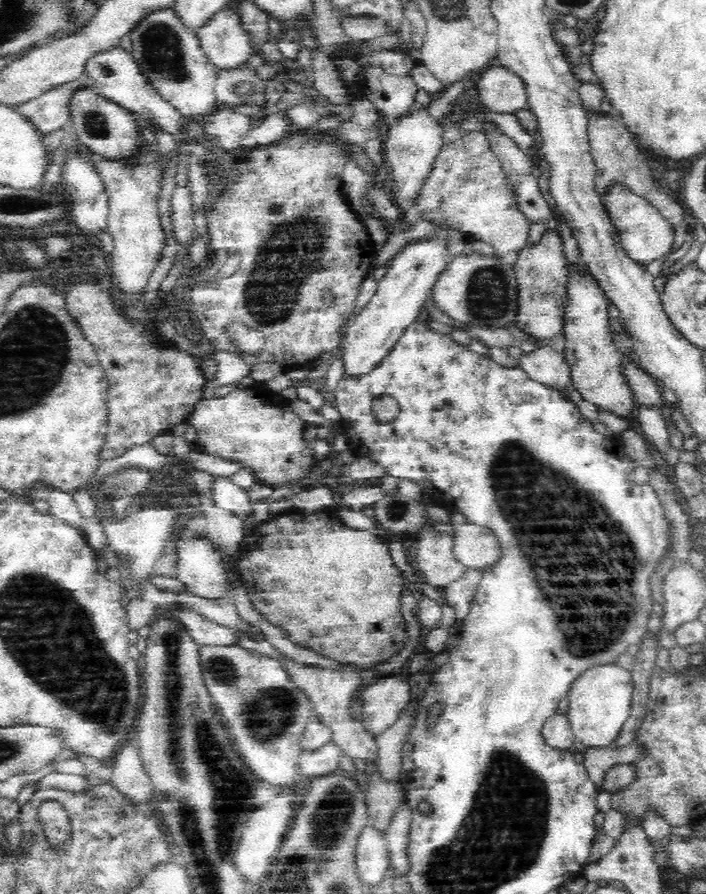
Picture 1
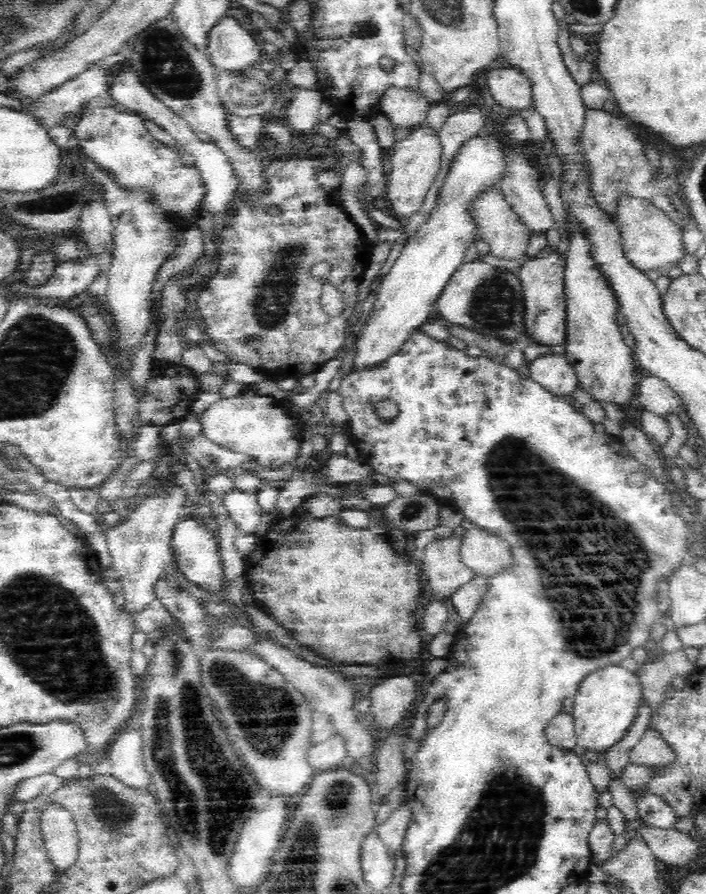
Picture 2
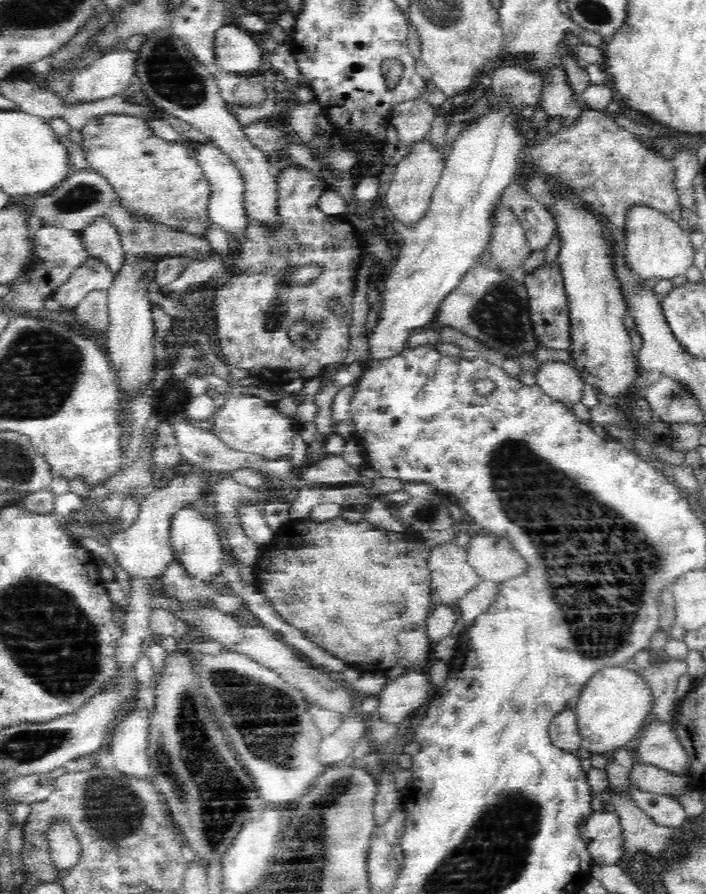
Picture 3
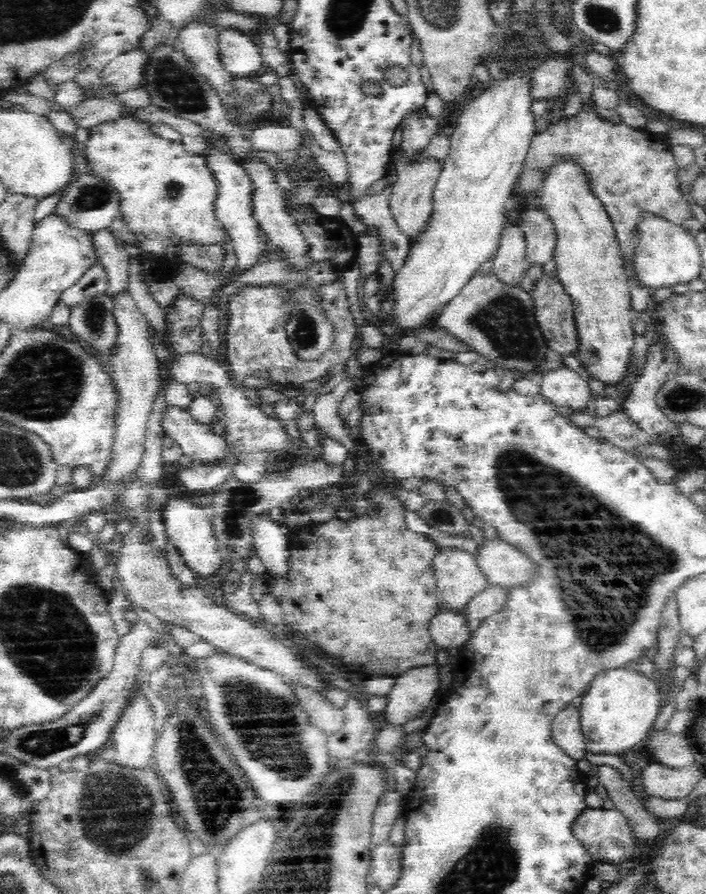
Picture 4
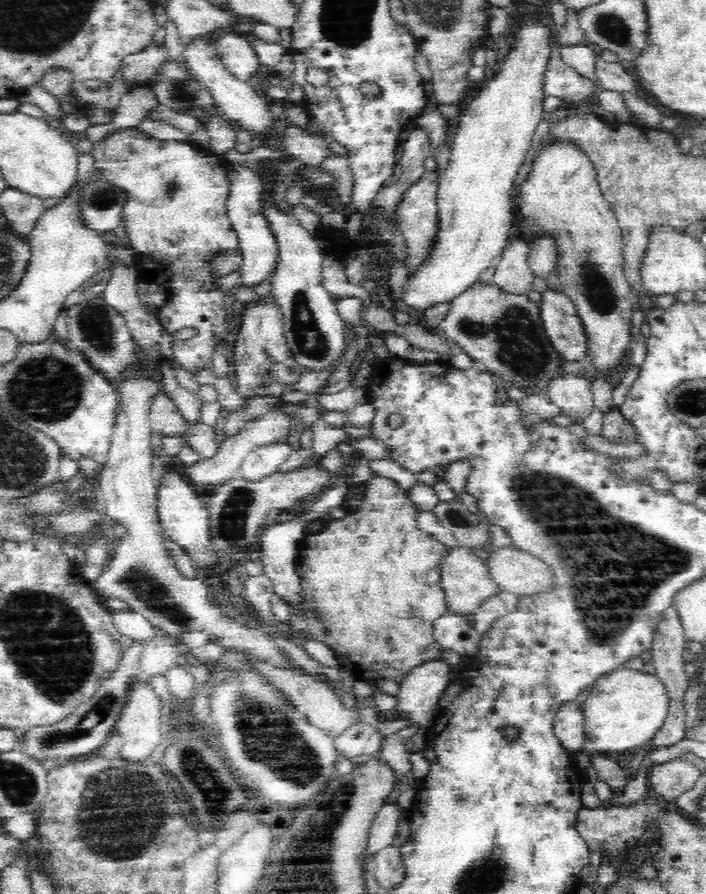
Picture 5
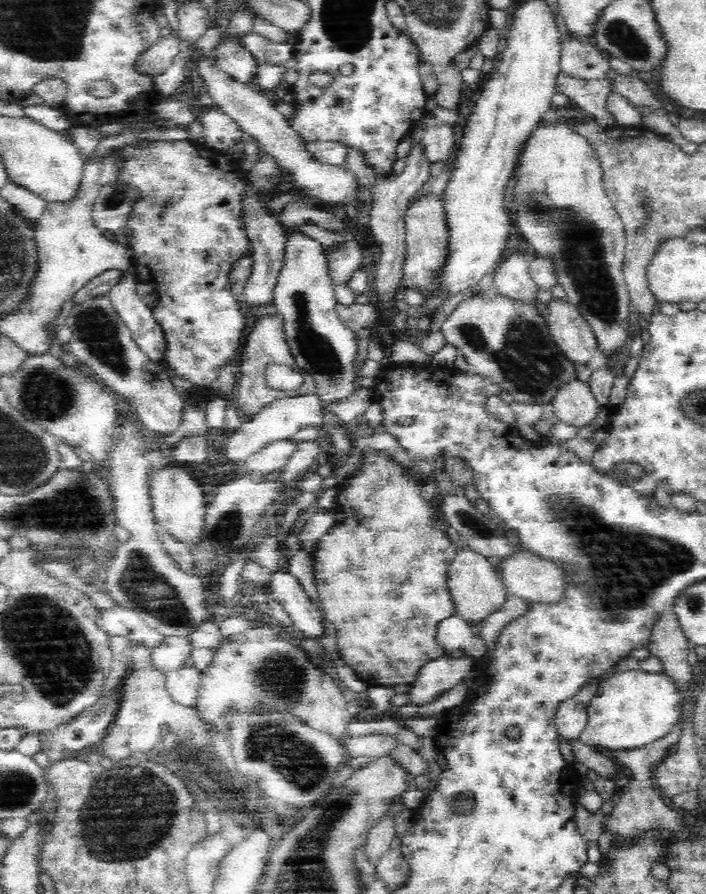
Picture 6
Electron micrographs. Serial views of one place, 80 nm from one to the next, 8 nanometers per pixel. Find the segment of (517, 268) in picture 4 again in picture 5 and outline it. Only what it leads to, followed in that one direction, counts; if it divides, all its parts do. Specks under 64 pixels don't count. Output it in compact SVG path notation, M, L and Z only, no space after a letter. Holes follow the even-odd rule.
M522 240L507 243L494 264L494 284L510 294L528 296L534 280L528 262L530 251L528 244Z

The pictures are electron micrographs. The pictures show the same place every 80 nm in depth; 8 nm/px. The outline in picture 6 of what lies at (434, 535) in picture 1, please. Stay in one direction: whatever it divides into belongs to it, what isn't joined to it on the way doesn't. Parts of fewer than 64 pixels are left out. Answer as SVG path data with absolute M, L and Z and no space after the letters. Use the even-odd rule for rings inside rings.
M461 544L456 560L450 565L448 589L454 605L456 605L456 615L466 620L475 631L484 620L488 620L490 616L500 612L506 604L509 594L497 570L498 568L493 566L488 558L463 544Z

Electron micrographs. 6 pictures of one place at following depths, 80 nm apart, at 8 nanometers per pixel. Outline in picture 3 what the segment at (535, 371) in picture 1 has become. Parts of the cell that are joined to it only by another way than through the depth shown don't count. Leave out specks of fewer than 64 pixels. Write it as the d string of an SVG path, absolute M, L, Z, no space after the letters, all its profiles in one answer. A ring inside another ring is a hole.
M547 361L535 376L537 385L558 402L580 404L584 396L584 379L571 363Z

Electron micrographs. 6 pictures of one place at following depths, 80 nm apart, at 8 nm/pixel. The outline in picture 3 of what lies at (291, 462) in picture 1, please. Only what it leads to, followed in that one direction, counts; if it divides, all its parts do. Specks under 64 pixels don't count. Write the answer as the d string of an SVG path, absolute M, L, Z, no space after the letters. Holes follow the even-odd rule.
M227 392L223 407L210 419L214 420L214 430L211 431L230 448L268 460L289 458L293 446L292 436L294 432L300 432L300 424L295 418L285 418L274 403L266 402L256 395L233 395Z

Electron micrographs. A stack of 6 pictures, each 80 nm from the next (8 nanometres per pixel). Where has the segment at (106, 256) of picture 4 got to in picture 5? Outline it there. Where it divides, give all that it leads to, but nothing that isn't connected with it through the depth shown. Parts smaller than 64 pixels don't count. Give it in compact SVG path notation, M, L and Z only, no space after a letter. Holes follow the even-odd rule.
M114 265L110 268L112 271L112 278L106 285L105 291L102 294L106 304L114 307L128 325L129 331L131 332L132 338L140 347L140 351L146 352L150 355L150 358L158 361L158 359L164 357L168 360L172 356L172 340L173 337L168 331L160 324L156 315L149 313L149 308L140 300L138 294L139 284L139 271L136 266Z

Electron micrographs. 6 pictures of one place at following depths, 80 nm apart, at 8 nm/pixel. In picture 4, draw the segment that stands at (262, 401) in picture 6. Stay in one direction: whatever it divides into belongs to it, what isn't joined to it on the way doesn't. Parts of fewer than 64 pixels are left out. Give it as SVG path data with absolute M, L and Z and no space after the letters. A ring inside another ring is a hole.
M343 281L329 287L320 288L319 292L327 317L335 326L334 348L322 358L304 361L298 358L286 334L286 322L290 311L288 291L276 285L265 287L247 286L242 292L229 297L229 326L225 349L228 353L225 361L233 381L242 384L246 378L265 378L275 386L281 384L286 390L304 386L308 382L321 379L336 364L347 362L352 352L352 342L356 338L354 316L348 306L348 295Z

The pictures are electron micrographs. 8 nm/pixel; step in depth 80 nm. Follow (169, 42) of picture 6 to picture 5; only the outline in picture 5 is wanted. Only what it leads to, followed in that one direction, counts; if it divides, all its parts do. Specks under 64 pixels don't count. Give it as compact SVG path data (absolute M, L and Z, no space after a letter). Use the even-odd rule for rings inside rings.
M152 43L140 52L131 54L122 64L122 77L140 85L150 82L162 72L162 67L170 64L163 44Z

